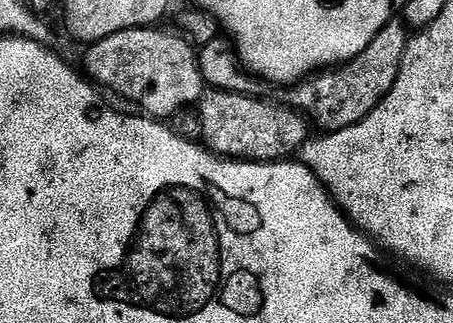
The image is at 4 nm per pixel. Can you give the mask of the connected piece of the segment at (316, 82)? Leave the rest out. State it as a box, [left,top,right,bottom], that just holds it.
[197,18,411,133]

